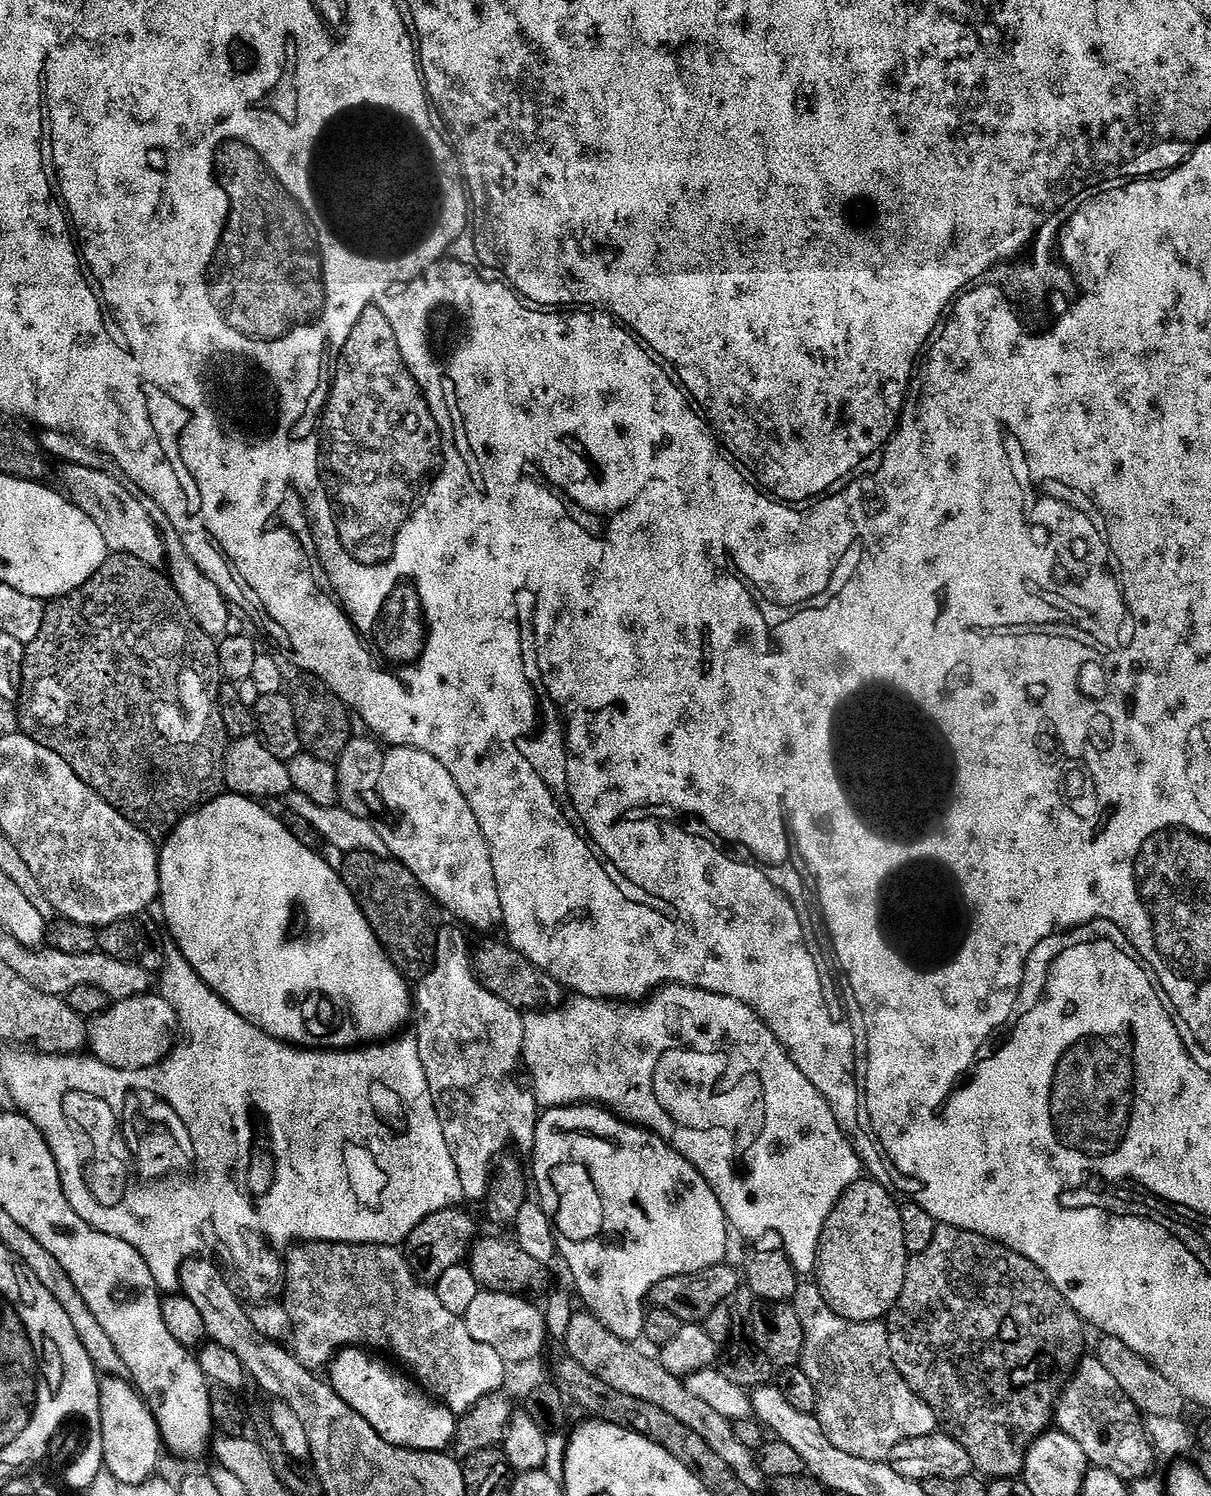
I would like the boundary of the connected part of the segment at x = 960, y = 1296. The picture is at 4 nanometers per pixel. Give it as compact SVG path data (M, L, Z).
M937 1224L930 1246L926 1246L926 1250L915 1253L909 1259L902 1294L888 1313L886 1323L894 1366L898 1366L902 1378L906 1378L908 1385L932 1407L943 1431L956 1439L970 1454L975 1471L988 1478L1019 1477L1028 1455L1028 1445L1053 1423L1057 1399L1086 1352L1084 1336L1080 1333L1080 1315L1073 1310L1070 1302L1066 1302L1066 1298L1062 1298L1062 1294L1048 1281L1046 1274L1042 1274L1042 1270L1034 1266L1034 1262L1022 1258L1022 1254L1010 1250L1005 1244L995 1244L984 1236L949 1224Z

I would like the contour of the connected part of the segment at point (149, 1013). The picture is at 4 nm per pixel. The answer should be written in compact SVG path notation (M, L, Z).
M149 994L146 996L135 996L129 1000L118 1000L109 1007L105 1015L95 1017L91 1021L88 1029L90 1052L91 1055L101 1060L106 1066L117 1068L118 1070L137 1072L147 1068L157 1068L163 1060L168 1059L172 1055L177 1047L176 1032L178 1036L180 1027L181 1022L176 1017L174 1006L170 1006L170 1002L166 1002L166 998L162 995Z

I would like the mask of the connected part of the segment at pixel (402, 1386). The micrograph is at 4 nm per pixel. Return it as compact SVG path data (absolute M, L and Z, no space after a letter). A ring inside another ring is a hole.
M349 1346L341 1348L332 1357L326 1379L338 1398L342 1398L350 1410L362 1414L362 1418L366 1418L366 1422L378 1430L380 1437L395 1448L413 1448L416 1452L448 1452L456 1438L458 1417L429 1396L415 1379L409 1378L403 1371L395 1372L376 1356L379 1355L363 1347Z

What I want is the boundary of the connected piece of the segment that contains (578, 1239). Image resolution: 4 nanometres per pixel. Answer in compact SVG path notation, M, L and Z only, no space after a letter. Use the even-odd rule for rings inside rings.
M580 1102L575 1106L565 1106L562 1108L550 1108L547 1109L537 1119L536 1121L536 1133L534 1134L534 1146L532 1147L532 1151L530 1153L530 1159L532 1159L532 1176L536 1179L536 1192L535 1195L538 1197L540 1201L540 1205L542 1206L542 1210L548 1216L548 1219L552 1221L552 1229L556 1232L556 1250L559 1256L559 1259L562 1261L565 1260L568 1263L568 1272L572 1275L572 1280L576 1283L575 1291L578 1293L580 1291L580 1296L584 1299L583 1307L587 1309L587 1311L591 1312L592 1315L598 1317L600 1321L603 1322L604 1325L608 1327L612 1332L620 1333L622 1339L629 1342L636 1342L636 1339L639 1338L640 1335L644 1332L644 1300L646 1301L651 1297L652 1287L656 1285L658 1282L662 1282L666 1278L674 1278L675 1276L681 1276L682 1274L690 1274L691 1272L701 1272L702 1270L706 1270L707 1268L712 1268L714 1265L721 1263L725 1259L724 1256L728 1252L728 1232L730 1233L730 1225L728 1223L728 1219L726 1218L726 1214L722 1210L722 1202L718 1202L718 1198L714 1194L714 1190L708 1185L706 1182L706 1178L703 1174L699 1172L693 1166L688 1159L686 1159L682 1154L678 1154L678 1150L674 1150L671 1146L666 1143L663 1138L657 1136L654 1132L649 1132L647 1128L639 1127L619 1116L616 1115L615 1112L603 1107L603 1106L593 1106L588 1102Z

